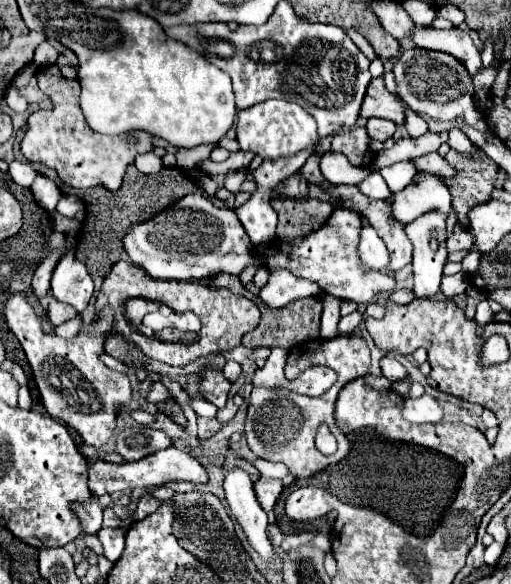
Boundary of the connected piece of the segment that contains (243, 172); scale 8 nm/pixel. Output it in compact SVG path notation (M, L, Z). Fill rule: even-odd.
M244 167L244 169L240 169L240 171L236 171L236 173L230 173L228 177L226 177L226 181L224 181L224 187L230 191L230 193L240 193L240 185L242 185L242 181L248 177L248 167Z

